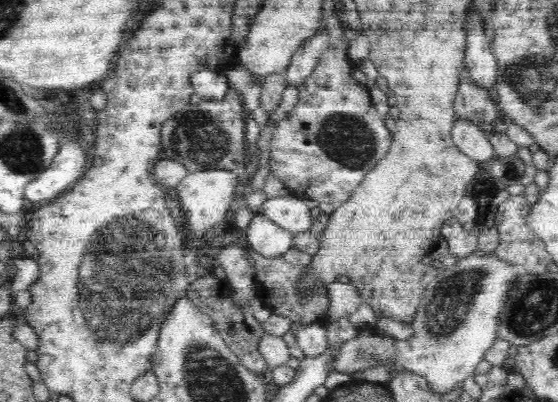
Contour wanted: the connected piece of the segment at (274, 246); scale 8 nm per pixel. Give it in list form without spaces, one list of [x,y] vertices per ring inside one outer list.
[[[263,214],[254,216],[246,233],[252,250],[264,257],[274,258],[293,248],[294,234],[274,224]]]

